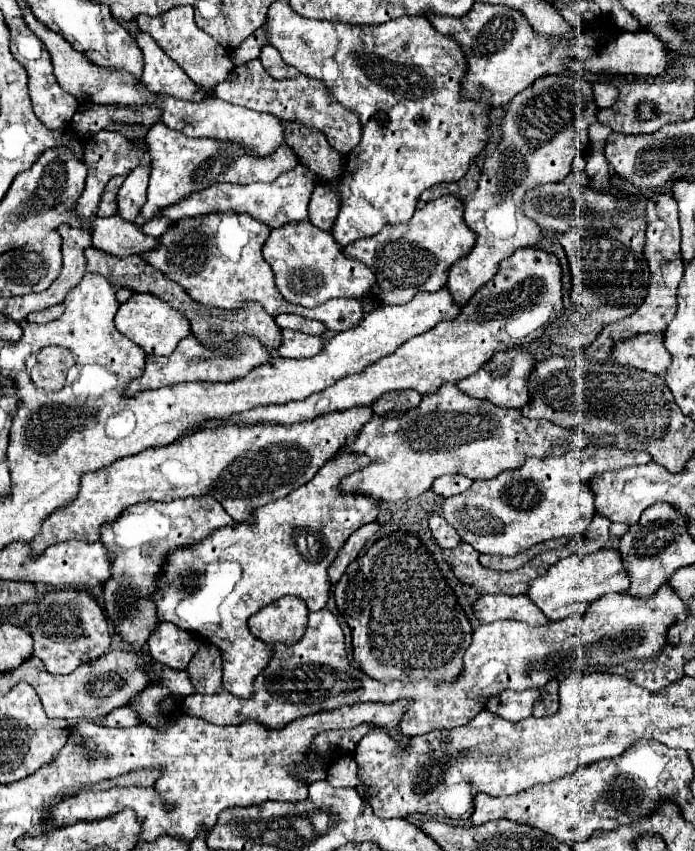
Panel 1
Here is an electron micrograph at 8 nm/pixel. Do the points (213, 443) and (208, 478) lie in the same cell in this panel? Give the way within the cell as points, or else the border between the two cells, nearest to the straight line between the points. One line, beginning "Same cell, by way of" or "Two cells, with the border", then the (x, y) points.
Same cell, by way of (203, 461)

